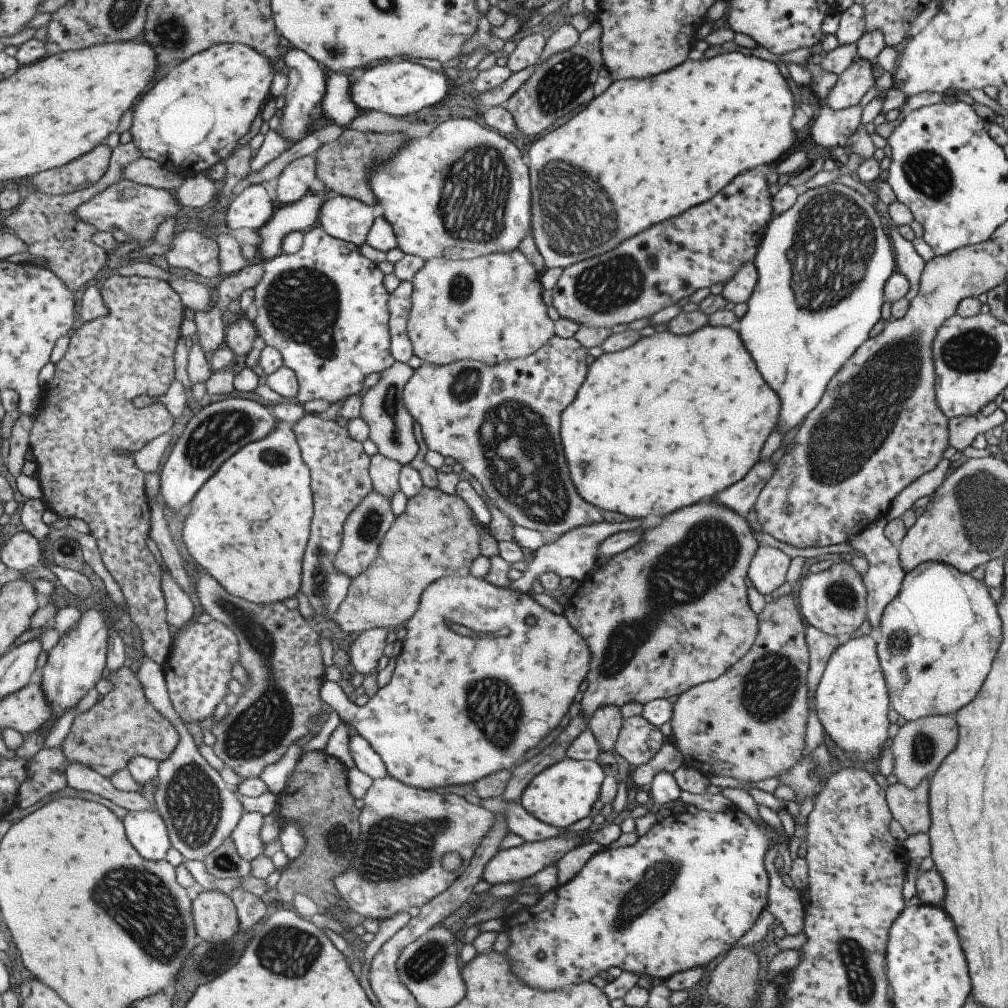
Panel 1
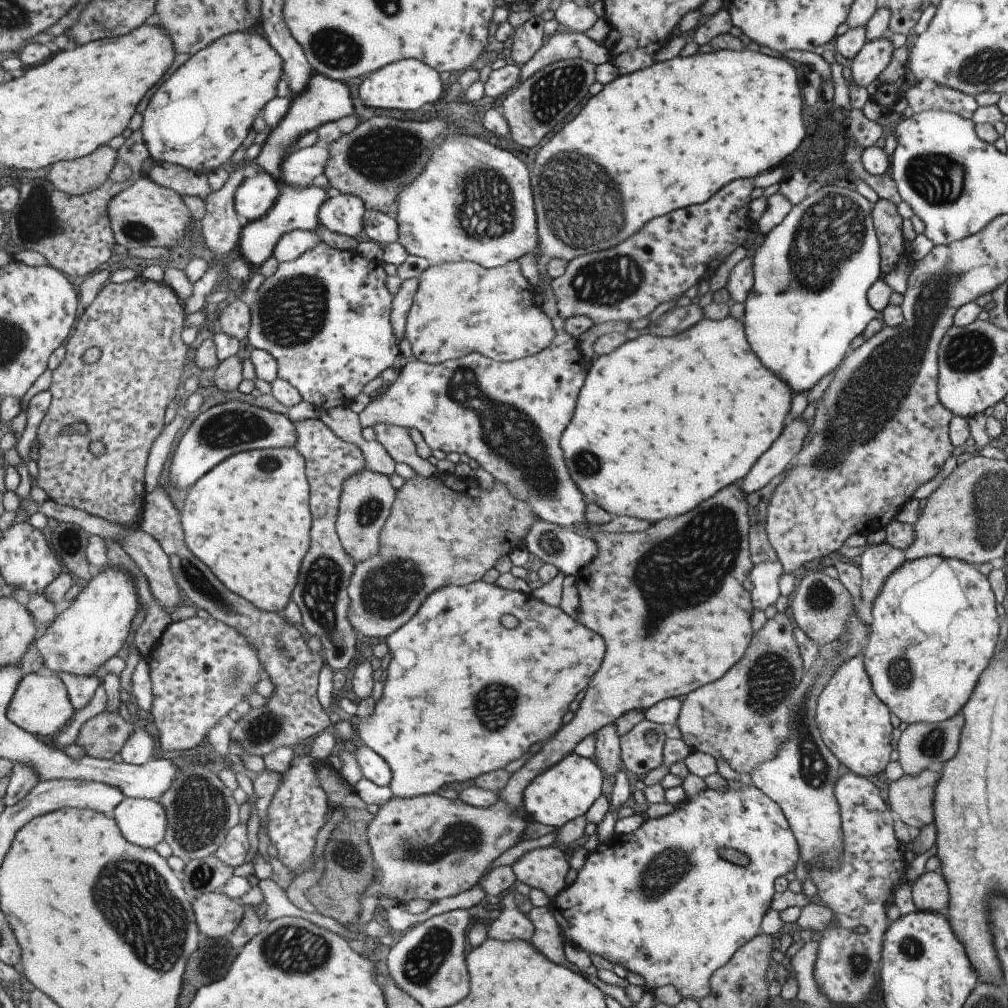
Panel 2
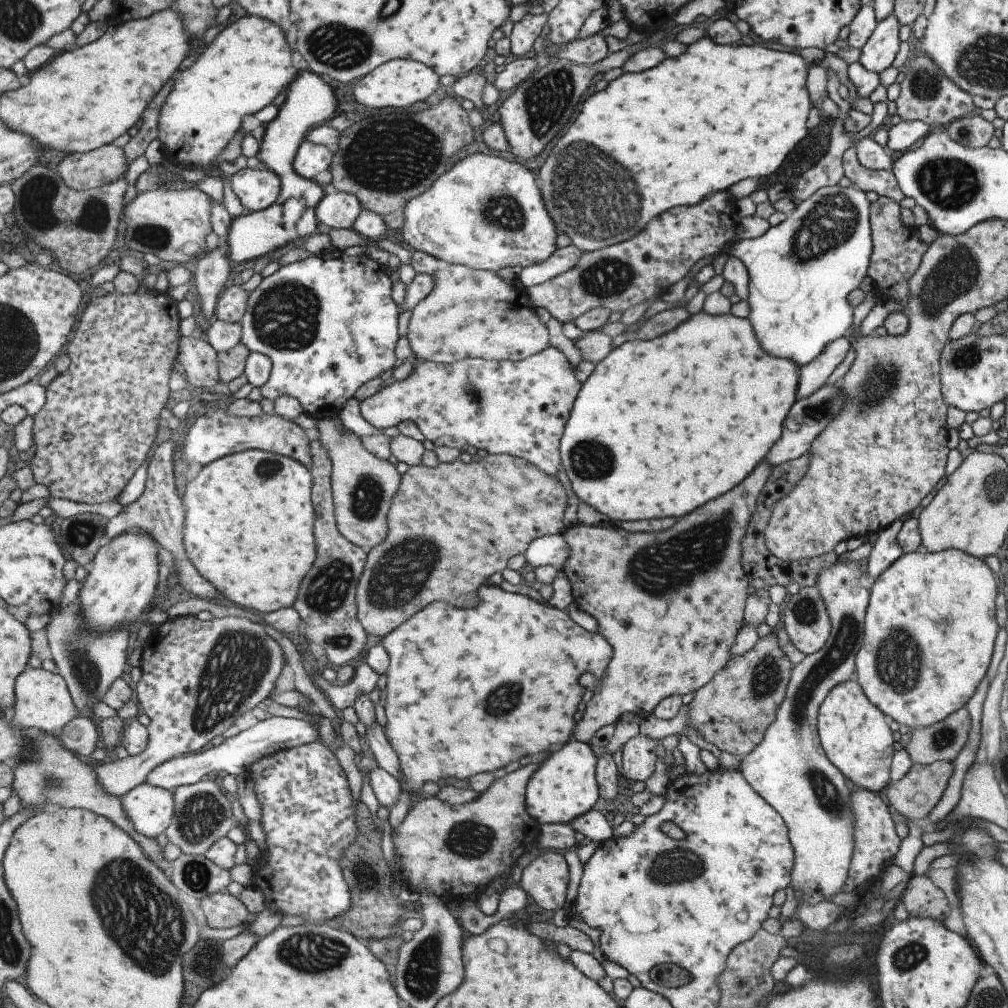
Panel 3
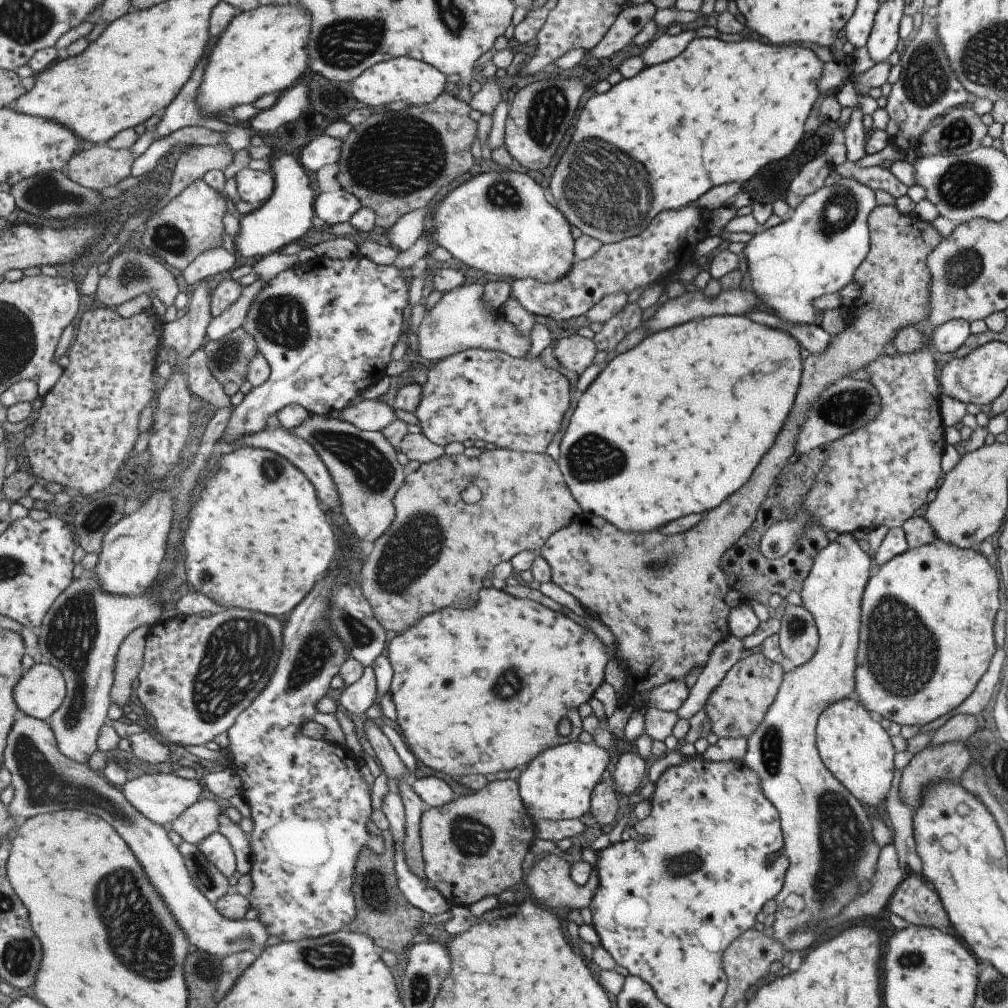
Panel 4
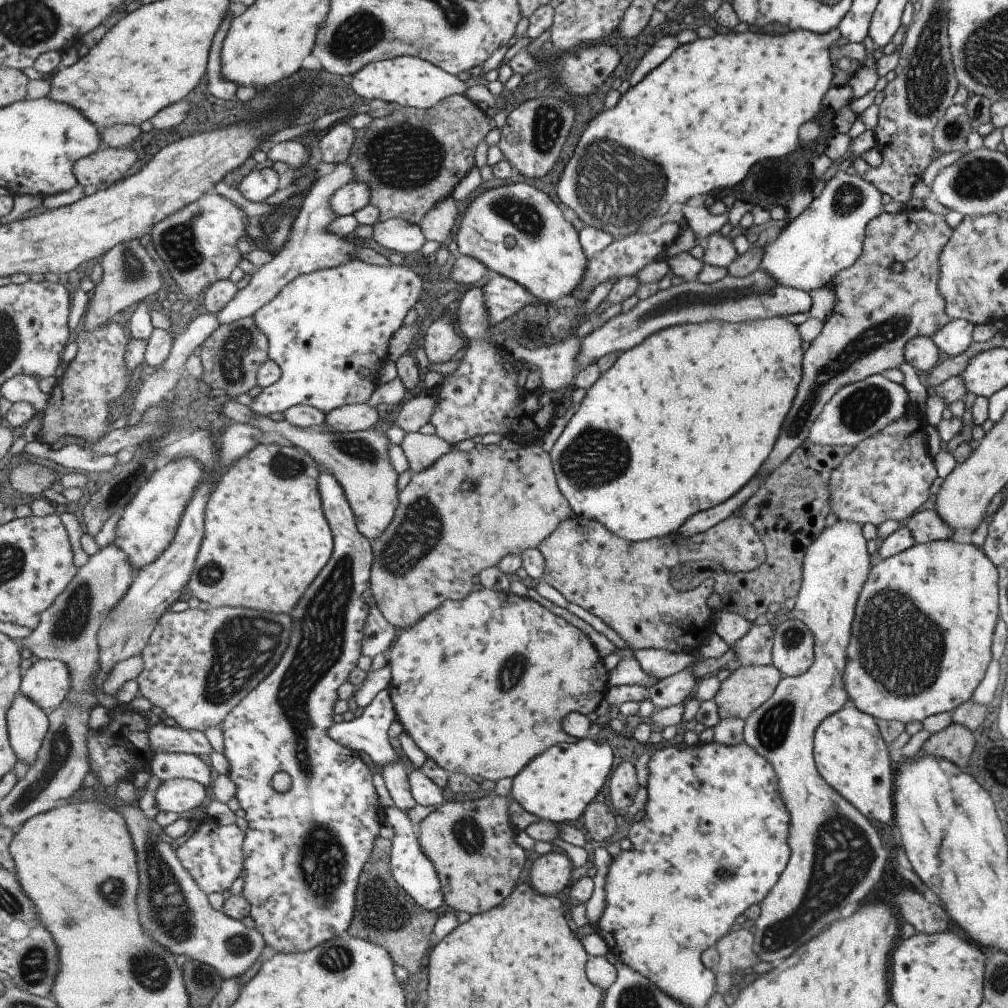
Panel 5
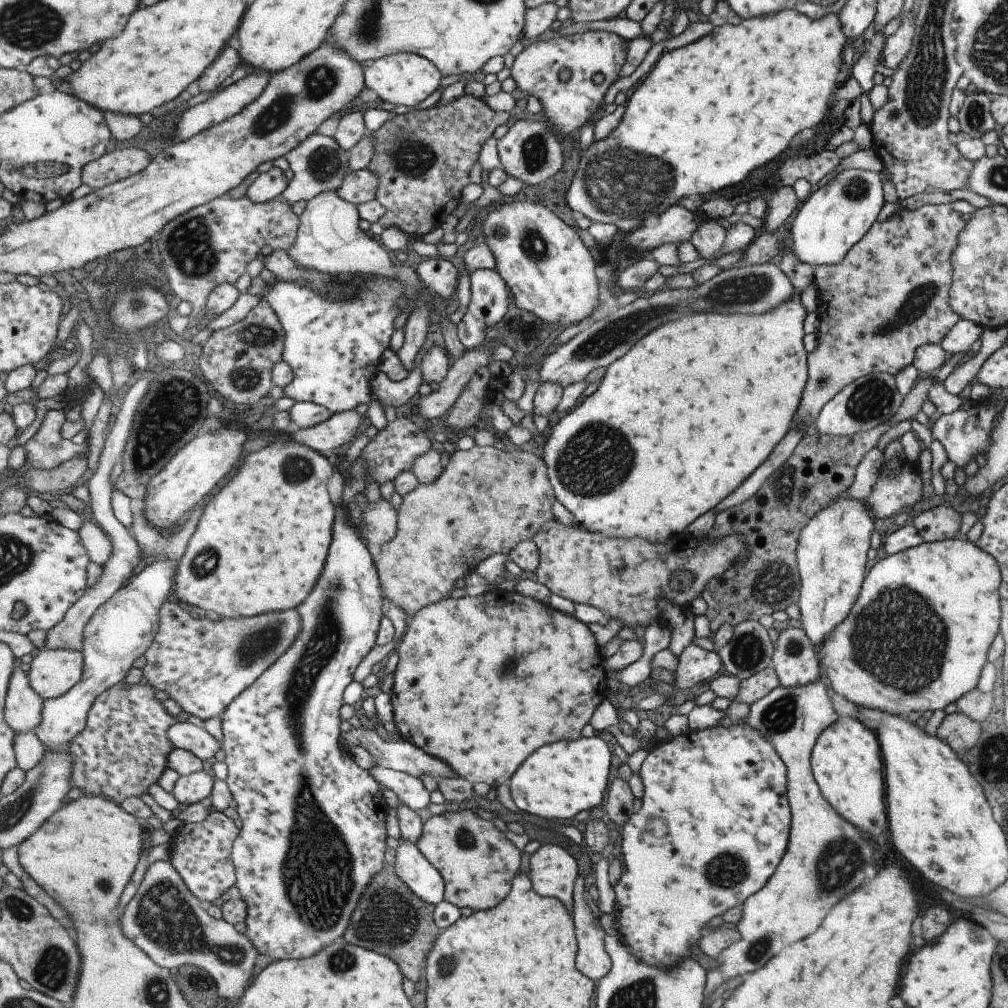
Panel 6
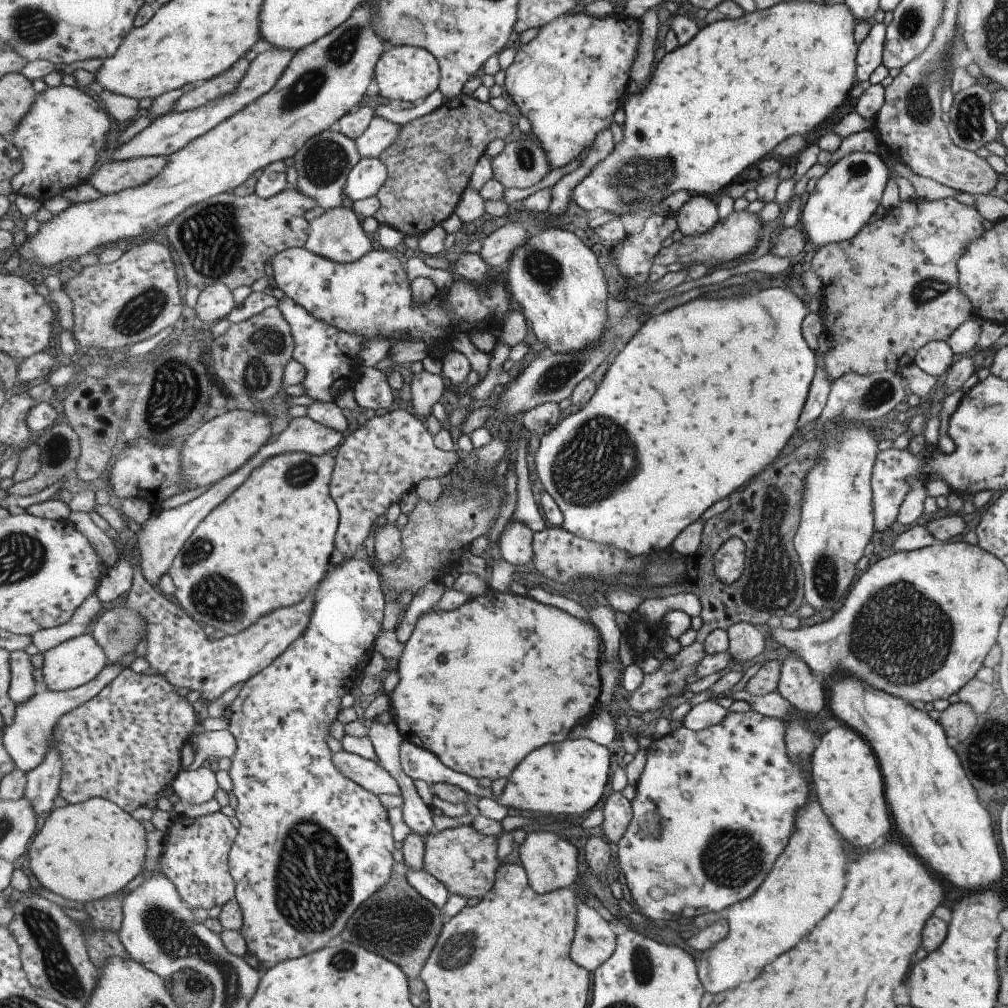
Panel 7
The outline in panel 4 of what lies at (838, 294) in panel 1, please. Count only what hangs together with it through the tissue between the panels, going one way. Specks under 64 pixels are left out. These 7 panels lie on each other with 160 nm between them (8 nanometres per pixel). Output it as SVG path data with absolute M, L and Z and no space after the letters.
M849 176L841 177L836 183L806 196L794 209L789 218L782 223L755 233L746 242L742 251L748 266L751 290L757 295L761 303L767 304L776 317L789 321L790 325L815 325L813 318L820 313L812 302L819 298L826 298L828 294L837 291L851 282L853 271L863 260L869 248L867 226L868 214L875 208L873 190L857 182Z

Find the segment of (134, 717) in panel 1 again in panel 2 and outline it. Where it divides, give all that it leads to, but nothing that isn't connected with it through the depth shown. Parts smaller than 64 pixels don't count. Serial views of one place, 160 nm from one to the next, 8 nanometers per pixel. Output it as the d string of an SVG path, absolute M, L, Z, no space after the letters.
M103 712L89 719L75 734L75 740L92 757L111 759L117 752L121 752L123 743L138 725L137 722L125 722L118 714Z

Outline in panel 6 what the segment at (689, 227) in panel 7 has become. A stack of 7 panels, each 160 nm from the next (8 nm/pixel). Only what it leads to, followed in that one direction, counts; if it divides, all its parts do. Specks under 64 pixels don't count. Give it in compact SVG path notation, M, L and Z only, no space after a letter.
M713 219L699 222L691 233L690 242L700 258L719 258L724 252L725 229Z

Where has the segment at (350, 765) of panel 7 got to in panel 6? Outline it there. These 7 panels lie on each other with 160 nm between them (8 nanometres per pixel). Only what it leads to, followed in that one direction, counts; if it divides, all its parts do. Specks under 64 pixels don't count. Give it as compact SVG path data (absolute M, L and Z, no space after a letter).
M373 766L369 772L379 784L394 792L403 805L421 813L426 811L431 794L420 778L377 766Z

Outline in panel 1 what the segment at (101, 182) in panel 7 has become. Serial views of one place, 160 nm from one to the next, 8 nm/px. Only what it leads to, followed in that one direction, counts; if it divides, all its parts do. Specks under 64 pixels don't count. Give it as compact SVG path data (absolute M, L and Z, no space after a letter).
M106 142L68 165L41 171L30 179L34 190L50 195L66 195L93 186L108 172L113 148Z

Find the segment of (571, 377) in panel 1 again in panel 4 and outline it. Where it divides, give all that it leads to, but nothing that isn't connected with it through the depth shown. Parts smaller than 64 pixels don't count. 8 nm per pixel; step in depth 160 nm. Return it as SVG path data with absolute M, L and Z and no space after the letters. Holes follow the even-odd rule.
M467 349L439 361L427 373L429 380L423 385L422 401L414 419L419 421L422 432L441 446L451 442L467 445L474 440L483 440L514 451L545 453L571 404L569 378L545 368L538 357L519 359L498 350ZM363 399L354 405L347 405L343 410L336 412L335 416L361 430L381 432L392 425L399 414L389 404L381 403L377 399Z

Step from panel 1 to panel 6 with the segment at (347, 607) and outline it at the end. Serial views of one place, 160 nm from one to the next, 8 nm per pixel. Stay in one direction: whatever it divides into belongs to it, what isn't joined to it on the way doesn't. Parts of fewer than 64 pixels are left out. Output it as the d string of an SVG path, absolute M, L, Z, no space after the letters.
M475 444L473 448L466 451L454 451L449 459L445 470L435 483L430 485L419 484L413 491L401 497L401 504L397 511L396 537L389 544L380 546L375 553L375 557L377 557L377 568L381 573L381 582L382 586L385 587L387 600L396 602L399 606L402 606L405 612L409 616L412 616L412 618L426 606L434 605L440 600L447 599L451 591L461 586L463 578L469 573L472 573L481 561L501 552L509 555L509 552L515 549L517 545L535 537L543 526L555 518L553 516L553 501L555 499L557 500L556 492L553 490L551 479L548 478L548 466L535 447L527 447L509 452L509 450L495 448L495 445L481 446Z

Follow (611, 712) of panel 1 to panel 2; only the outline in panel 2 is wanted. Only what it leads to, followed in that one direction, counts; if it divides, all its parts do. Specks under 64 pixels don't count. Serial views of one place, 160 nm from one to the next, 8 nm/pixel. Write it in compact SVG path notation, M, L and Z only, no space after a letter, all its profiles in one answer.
M607 725L597 732L595 761L607 776L617 776L624 767L622 738L615 725Z

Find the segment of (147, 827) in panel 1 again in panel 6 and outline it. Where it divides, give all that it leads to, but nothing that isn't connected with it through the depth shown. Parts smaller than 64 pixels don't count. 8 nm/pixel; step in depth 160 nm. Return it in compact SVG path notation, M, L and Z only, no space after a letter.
M205 770L190 775L180 775L172 788L173 796L179 803L193 806L210 798L215 781Z

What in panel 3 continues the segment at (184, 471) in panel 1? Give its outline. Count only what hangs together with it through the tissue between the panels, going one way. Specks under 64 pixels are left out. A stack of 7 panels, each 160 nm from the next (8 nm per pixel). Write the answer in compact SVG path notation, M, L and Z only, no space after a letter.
M219 409L201 415L192 424L184 440L182 454L183 462L194 464L196 470L203 468L210 462L227 455L240 453L251 449L263 449L302 462L310 469L314 465L312 455L312 434L292 420L277 414L260 417L238 417L228 413L228 410Z

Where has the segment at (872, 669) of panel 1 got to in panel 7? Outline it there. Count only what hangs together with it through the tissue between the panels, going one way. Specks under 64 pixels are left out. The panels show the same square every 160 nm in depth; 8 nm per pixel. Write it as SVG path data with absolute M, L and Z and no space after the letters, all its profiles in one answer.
M834 722L828 732L820 736L819 744L812 750L809 759L809 778L814 796L838 837L855 848L867 848L889 832L891 824L883 800L880 768L861 736Z

